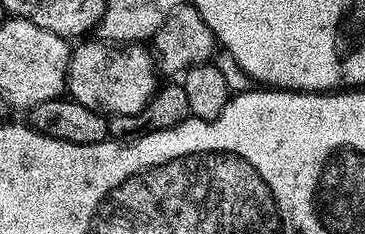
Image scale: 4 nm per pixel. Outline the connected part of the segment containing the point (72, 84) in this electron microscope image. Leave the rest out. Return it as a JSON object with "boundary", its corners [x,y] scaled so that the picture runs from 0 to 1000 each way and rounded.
{"boundary":[[[268,167],[230,171],[195,214],[184,291],[181,410],[255,474],[304,500],[375,491],[414,436],[430,376],[430,299],[419,248],[389,188],[321,197]]]}

